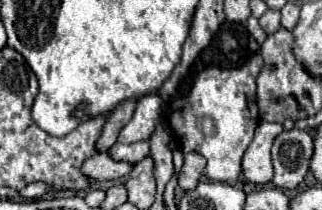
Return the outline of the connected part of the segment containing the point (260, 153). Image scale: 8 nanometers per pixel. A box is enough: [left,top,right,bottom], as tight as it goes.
[242,121,282,183]

